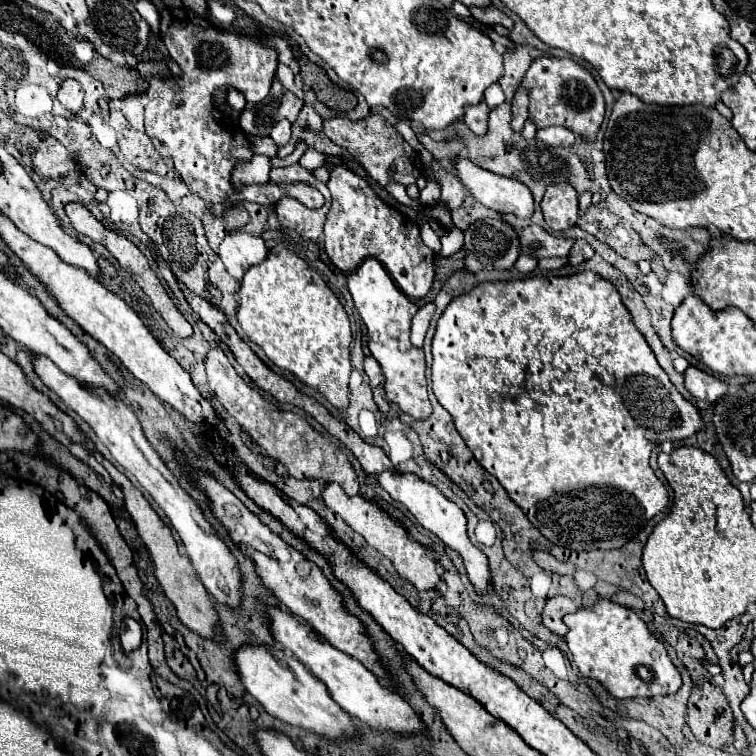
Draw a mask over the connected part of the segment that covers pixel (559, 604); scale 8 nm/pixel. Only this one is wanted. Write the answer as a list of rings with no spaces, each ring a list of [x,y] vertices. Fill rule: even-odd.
[[[554,596],[554,598],[548,598],[546,600],[546,606],[544,606],[544,612],[542,612],[542,620],[544,620],[544,626],[550,628],[556,636],[564,636],[568,632],[566,624],[562,622],[562,618],[568,614],[568,612],[574,612],[578,606],[572,598],[568,596]]]

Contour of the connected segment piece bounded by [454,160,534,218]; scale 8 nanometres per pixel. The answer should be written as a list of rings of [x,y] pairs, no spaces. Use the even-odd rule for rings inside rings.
[[[456,160],[454,174],[464,184],[466,194],[474,196],[484,206],[496,212],[512,212],[520,218],[532,218],[534,200],[524,184],[482,170],[470,160]]]

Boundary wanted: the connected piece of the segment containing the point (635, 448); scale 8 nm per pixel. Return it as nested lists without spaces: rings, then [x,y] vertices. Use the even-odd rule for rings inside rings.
[[[592,270],[569,276],[533,276],[508,282],[480,282],[470,292],[454,298],[442,312],[436,324],[436,334],[432,338],[432,390],[438,402],[452,414],[458,434],[464,438],[474,458],[492,476],[500,480],[510,498],[526,512],[528,520],[552,544],[566,546],[572,550],[620,548],[628,540],[632,540],[652,516],[656,516],[658,512],[666,512],[670,502],[668,490],[656,478],[648,462],[652,446],[656,448],[656,442],[664,440],[679,442],[677,440],[688,438],[704,428],[698,408],[684,400],[682,394],[672,386],[668,374],[656,362],[652,348],[648,348],[648,342],[636,330],[632,316],[628,308],[622,304],[622,298],[614,284],[600,278]]]

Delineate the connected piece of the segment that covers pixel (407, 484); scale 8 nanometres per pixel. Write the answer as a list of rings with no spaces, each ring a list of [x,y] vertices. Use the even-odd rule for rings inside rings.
[[[382,472],[376,476],[378,484],[398,502],[402,502],[412,514],[414,518],[420,522],[422,528],[434,532],[446,546],[454,548],[462,558],[464,558],[464,566],[466,566],[466,572],[468,572],[468,578],[470,582],[474,584],[474,588],[478,592],[486,590],[490,586],[490,572],[488,572],[488,560],[486,556],[468,540],[468,534],[466,534],[466,516],[464,512],[452,502],[448,500],[440,490],[438,486],[434,486],[432,482],[426,482],[422,480],[420,476],[412,474],[412,472]]]

